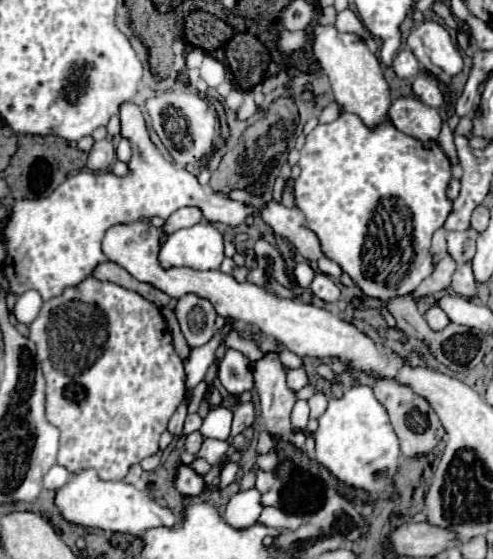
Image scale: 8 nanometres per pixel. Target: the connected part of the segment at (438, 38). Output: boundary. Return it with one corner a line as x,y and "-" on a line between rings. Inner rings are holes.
422,21
412,27
406,43
432,75
452,77
462,71
462,55
454,47
448,29
440,23

